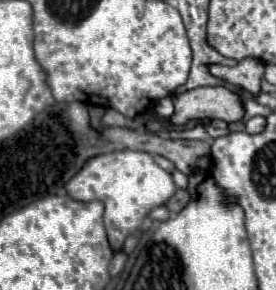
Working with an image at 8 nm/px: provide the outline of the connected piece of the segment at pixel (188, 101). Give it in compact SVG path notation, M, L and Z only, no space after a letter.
M226 86L194 88L184 94L176 94L176 110L172 122L182 126L192 118L216 118L226 124L244 118L242 98Z

